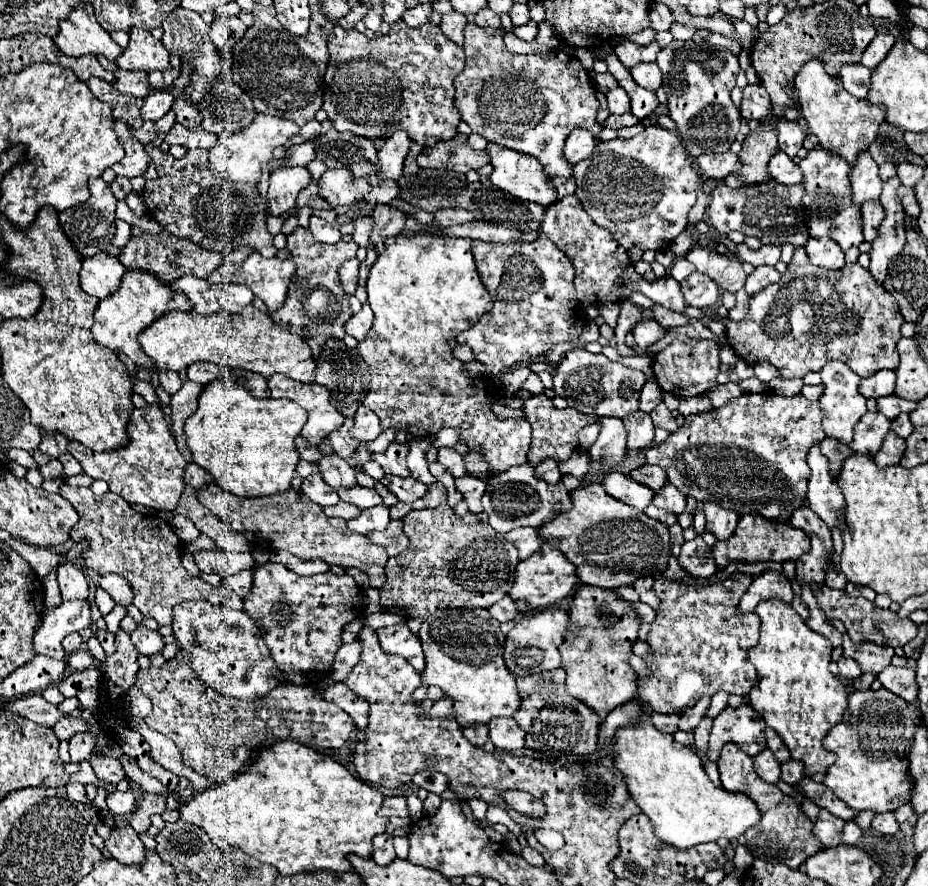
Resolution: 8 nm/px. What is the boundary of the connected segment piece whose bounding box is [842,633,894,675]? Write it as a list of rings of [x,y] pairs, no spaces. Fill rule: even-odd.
[[[844,633],[842,647],[844,647],[844,655],[852,657],[856,663],[860,663],[864,673],[870,671],[874,675],[878,675],[884,667],[888,667],[892,657],[894,657],[894,649],[892,647],[878,647],[878,645],[872,645],[872,643],[856,645],[848,637],[848,633]]]

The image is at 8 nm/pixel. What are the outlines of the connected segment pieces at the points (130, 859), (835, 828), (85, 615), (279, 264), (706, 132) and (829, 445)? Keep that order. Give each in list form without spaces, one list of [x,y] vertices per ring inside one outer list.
[[[130,825],[114,827],[110,837],[104,841],[104,847],[114,859],[126,865],[134,865],[144,859],[144,845]]]
[[[820,809],[820,815],[814,823],[814,835],[822,841],[824,847],[834,847],[834,845],[840,845],[842,827],[844,827],[842,819],[834,817],[826,809]]]
[[[64,601],[52,613],[44,613],[34,635],[34,651],[62,661],[66,655],[62,649],[62,639],[84,627],[90,627],[88,601]]]
[[[254,251],[254,253],[250,253],[250,255],[246,257],[246,261],[242,261],[242,263],[236,263],[236,265],[232,265],[232,267],[220,265],[214,273],[210,273],[208,281],[210,281],[210,283],[216,283],[216,285],[220,285],[220,283],[246,285],[246,287],[252,289],[252,293],[254,293],[256,297],[260,297],[260,299],[266,303],[268,311],[272,313],[272,311],[278,311],[278,309],[284,305],[286,293],[288,293],[288,283],[290,283],[290,277],[294,275],[294,271],[296,271],[296,269],[294,269],[294,263],[292,263],[290,259],[286,259],[286,261],[276,259],[276,257],[264,259],[260,253]]]
[[[672,41],[666,45],[656,59],[660,71],[662,71],[662,89],[668,95],[668,109],[672,121],[678,125],[678,135],[682,137],[682,143],[686,151],[692,157],[698,157],[702,153],[722,153],[728,151],[730,145],[736,141],[736,135],[740,131],[740,113],[734,107],[730,99],[732,87],[736,87],[736,71],[740,69],[738,57],[728,51],[726,47],[714,47],[708,41]]]
[[[826,437],[826,439],[822,441],[822,453],[826,453],[826,457],[830,459],[830,471],[832,471],[834,475],[838,475],[840,469],[842,469],[842,465],[844,465],[844,461],[846,461],[850,455],[854,455],[854,451],[852,451],[848,445],[844,445],[844,443],[840,443],[840,441],[834,441],[834,439],[830,439],[830,437]]]

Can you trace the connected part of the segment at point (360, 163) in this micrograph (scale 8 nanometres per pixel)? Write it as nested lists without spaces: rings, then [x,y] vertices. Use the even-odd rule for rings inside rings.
[[[330,129],[328,133],[314,139],[316,159],[326,163],[328,169],[350,169],[356,177],[366,177],[376,169],[376,149],[370,139],[352,133],[338,133]]]

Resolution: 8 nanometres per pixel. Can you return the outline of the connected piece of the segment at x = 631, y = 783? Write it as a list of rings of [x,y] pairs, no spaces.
[[[650,719],[618,729],[612,759],[616,769],[622,771],[632,799],[650,817],[656,835],[678,849],[690,849],[720,837],[736,839],[760,821],[760,811],[752,799],[742,793],[716,789],[696,751],[676,743],[672,735],[658,733]]]

